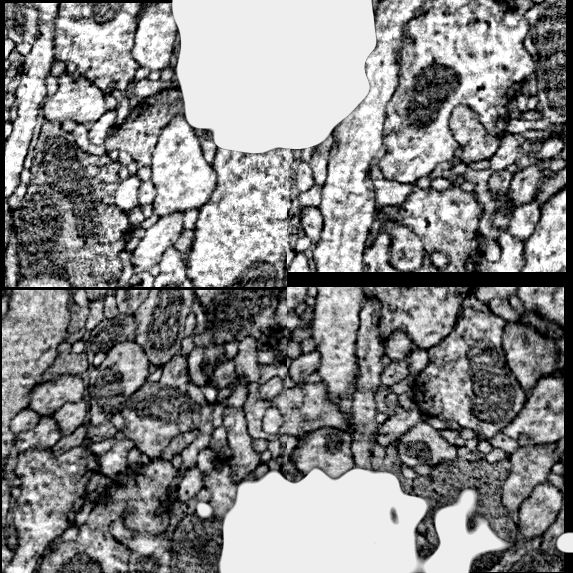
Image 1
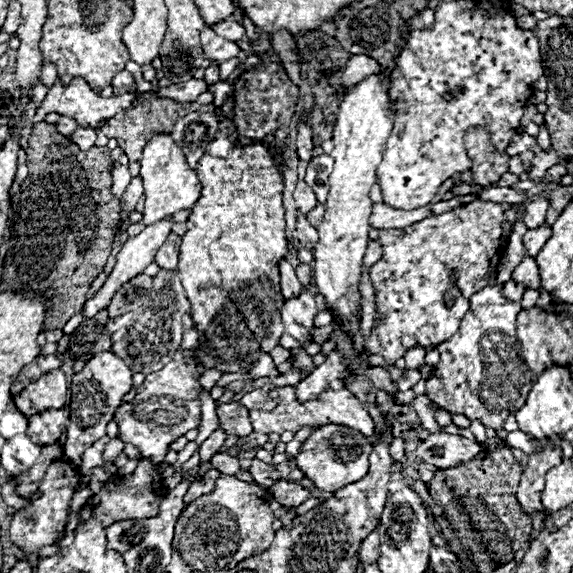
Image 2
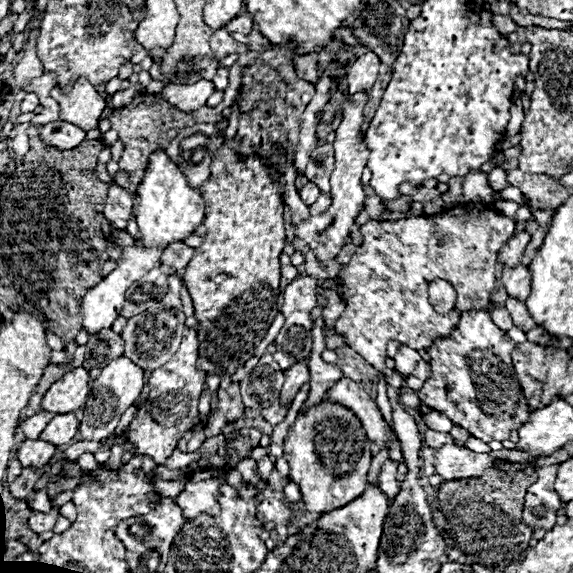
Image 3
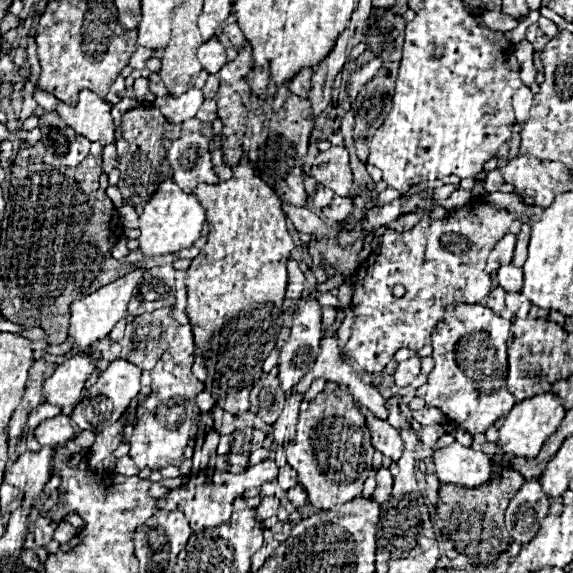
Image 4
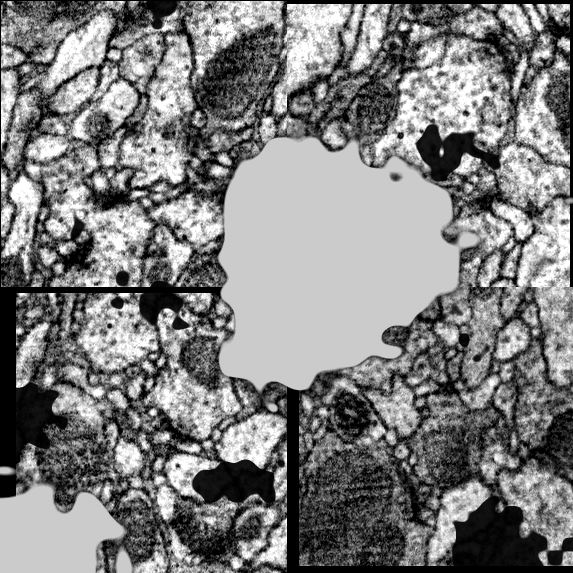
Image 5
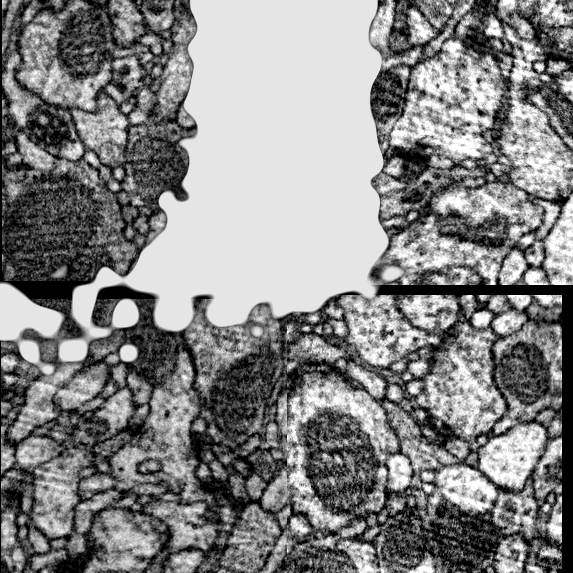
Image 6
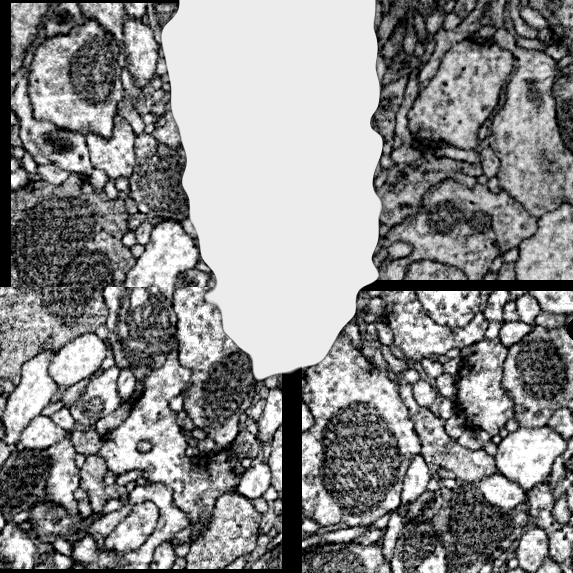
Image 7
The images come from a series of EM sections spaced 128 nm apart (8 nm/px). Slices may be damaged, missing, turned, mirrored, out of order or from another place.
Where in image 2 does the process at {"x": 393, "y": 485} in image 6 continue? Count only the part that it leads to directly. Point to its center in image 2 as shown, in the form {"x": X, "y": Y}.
{"x": 336, "y": 407}

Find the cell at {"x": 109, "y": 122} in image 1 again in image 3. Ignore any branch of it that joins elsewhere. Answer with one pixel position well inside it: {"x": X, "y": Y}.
{"x": 63, "y": 135}

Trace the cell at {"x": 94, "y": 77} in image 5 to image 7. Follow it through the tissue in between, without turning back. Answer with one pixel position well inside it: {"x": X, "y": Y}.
{"x": 79, "y": 359}

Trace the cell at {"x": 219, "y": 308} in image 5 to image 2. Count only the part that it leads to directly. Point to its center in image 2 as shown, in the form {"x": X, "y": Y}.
{"x": 515, "y": 291}

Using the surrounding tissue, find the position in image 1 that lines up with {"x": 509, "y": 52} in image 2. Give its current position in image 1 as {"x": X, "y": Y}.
{"x": 498, "y": 39}

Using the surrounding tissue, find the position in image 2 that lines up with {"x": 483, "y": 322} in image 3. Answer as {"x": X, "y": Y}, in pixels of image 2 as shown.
{"x": 490, "y": 299}

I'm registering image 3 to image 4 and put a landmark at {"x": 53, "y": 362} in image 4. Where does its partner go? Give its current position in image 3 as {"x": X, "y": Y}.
{"x": 58, "y": 370}

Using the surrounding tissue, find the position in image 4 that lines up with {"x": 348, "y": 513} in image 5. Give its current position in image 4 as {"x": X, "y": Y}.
{"x": 50, "y": 234}

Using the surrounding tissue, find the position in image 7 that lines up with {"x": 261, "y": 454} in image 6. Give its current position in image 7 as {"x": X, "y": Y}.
{"x": 245, "y": 433}

